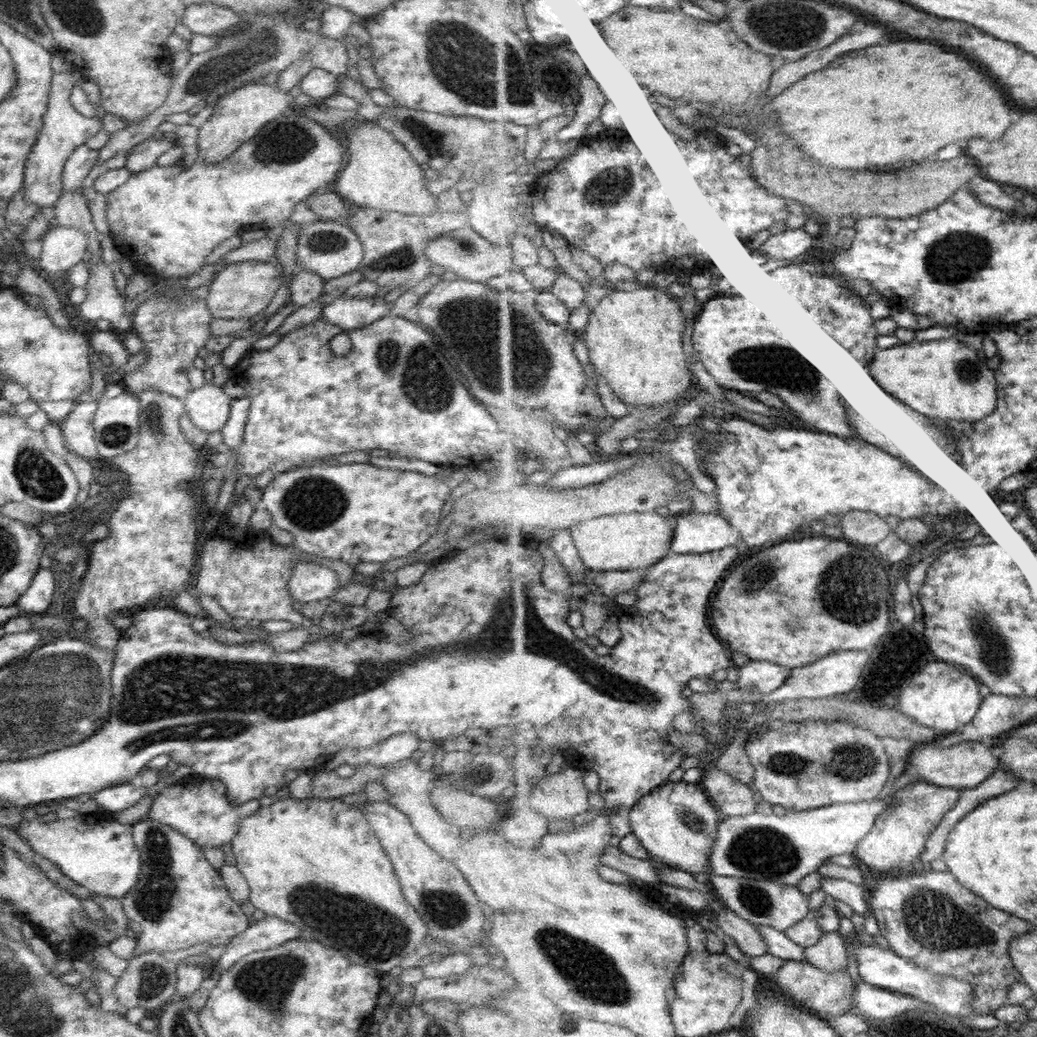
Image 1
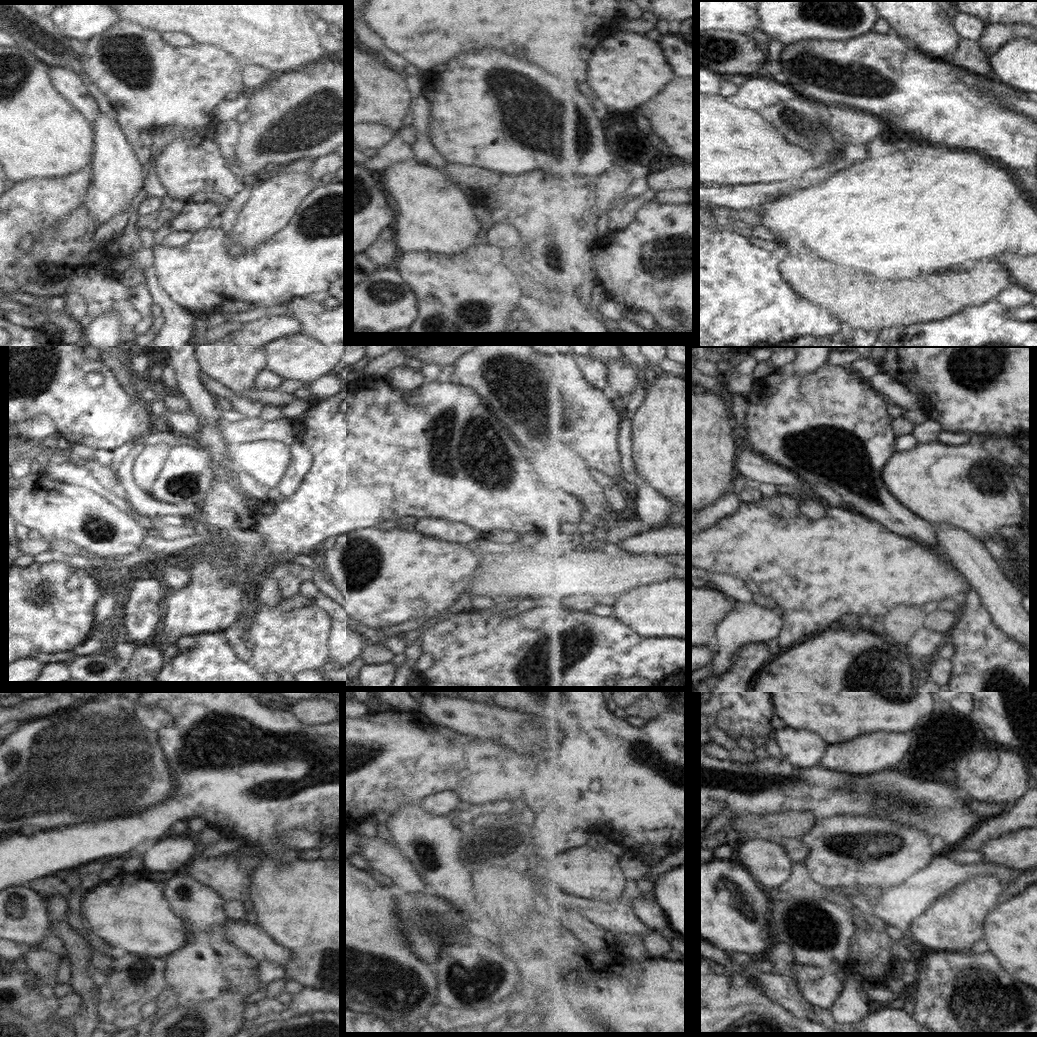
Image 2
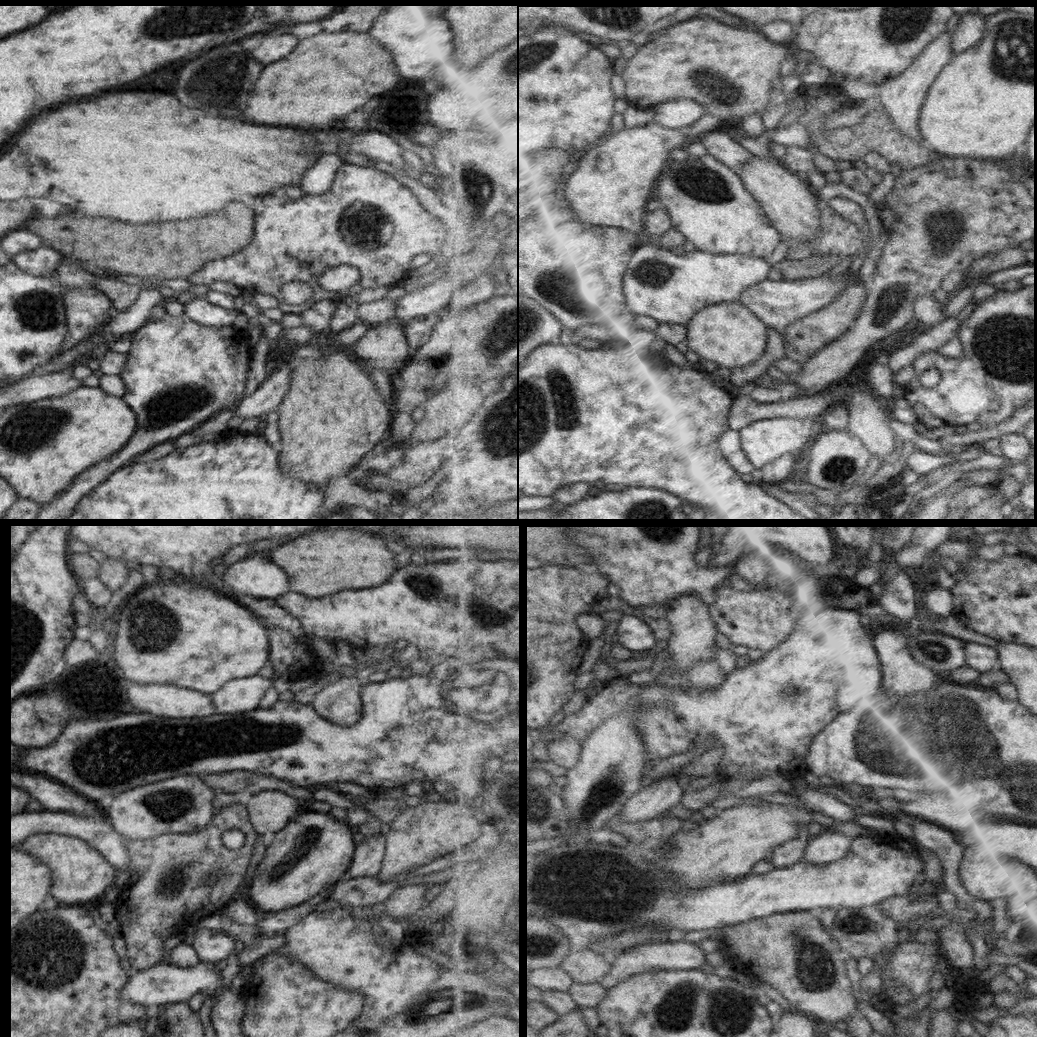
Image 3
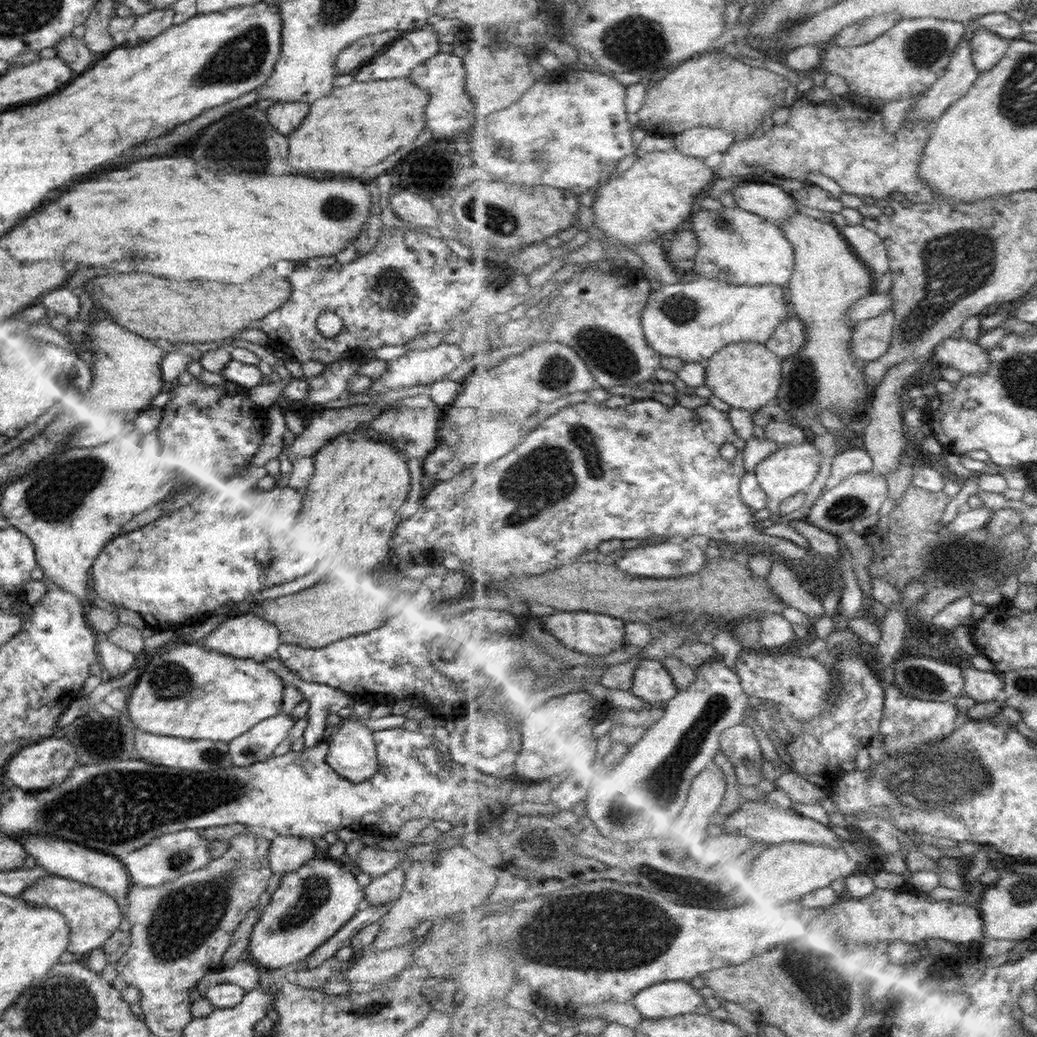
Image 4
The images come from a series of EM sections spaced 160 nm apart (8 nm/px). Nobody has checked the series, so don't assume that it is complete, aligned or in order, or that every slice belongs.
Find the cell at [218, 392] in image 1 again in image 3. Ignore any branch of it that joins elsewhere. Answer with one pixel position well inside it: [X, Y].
[763, 442]

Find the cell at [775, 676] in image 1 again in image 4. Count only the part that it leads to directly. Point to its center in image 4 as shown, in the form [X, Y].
[256, 745]

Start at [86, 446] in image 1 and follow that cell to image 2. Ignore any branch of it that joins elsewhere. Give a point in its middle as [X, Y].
[148, 463]

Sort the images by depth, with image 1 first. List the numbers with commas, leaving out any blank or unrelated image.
1, 2, 3, 4

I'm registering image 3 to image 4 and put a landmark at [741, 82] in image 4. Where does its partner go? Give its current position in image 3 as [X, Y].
[728, 47]

